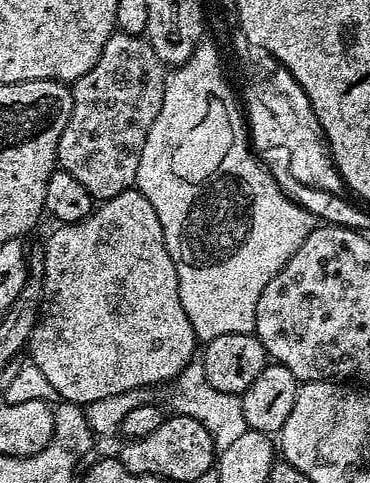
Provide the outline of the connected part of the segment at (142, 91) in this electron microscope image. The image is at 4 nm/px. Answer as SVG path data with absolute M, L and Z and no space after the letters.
M118 30L112 32L97 62L84 76L70 85L75 101L73 114L69 114L69 122L61 134L58 167L64 172L73 174L73 178L77 178L77 182L81 182L81 186L85 186L91 197L99 202L134 189L137 166L141 162L141 150L161 110L166 85L165 65L161 62L161 58L157 58L157 50L153 50L150 42L143 36L125 34Z

